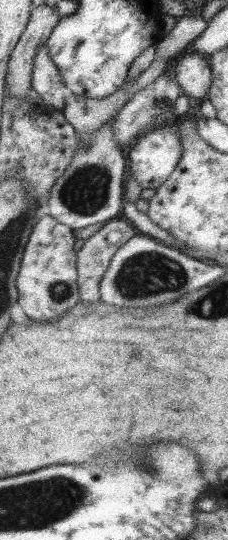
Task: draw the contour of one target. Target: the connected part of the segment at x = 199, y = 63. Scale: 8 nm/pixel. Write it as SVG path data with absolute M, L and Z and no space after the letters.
M189 49L183 51L174 68L174 79L182 95L204 100L211 83L211 68L207 57Z

